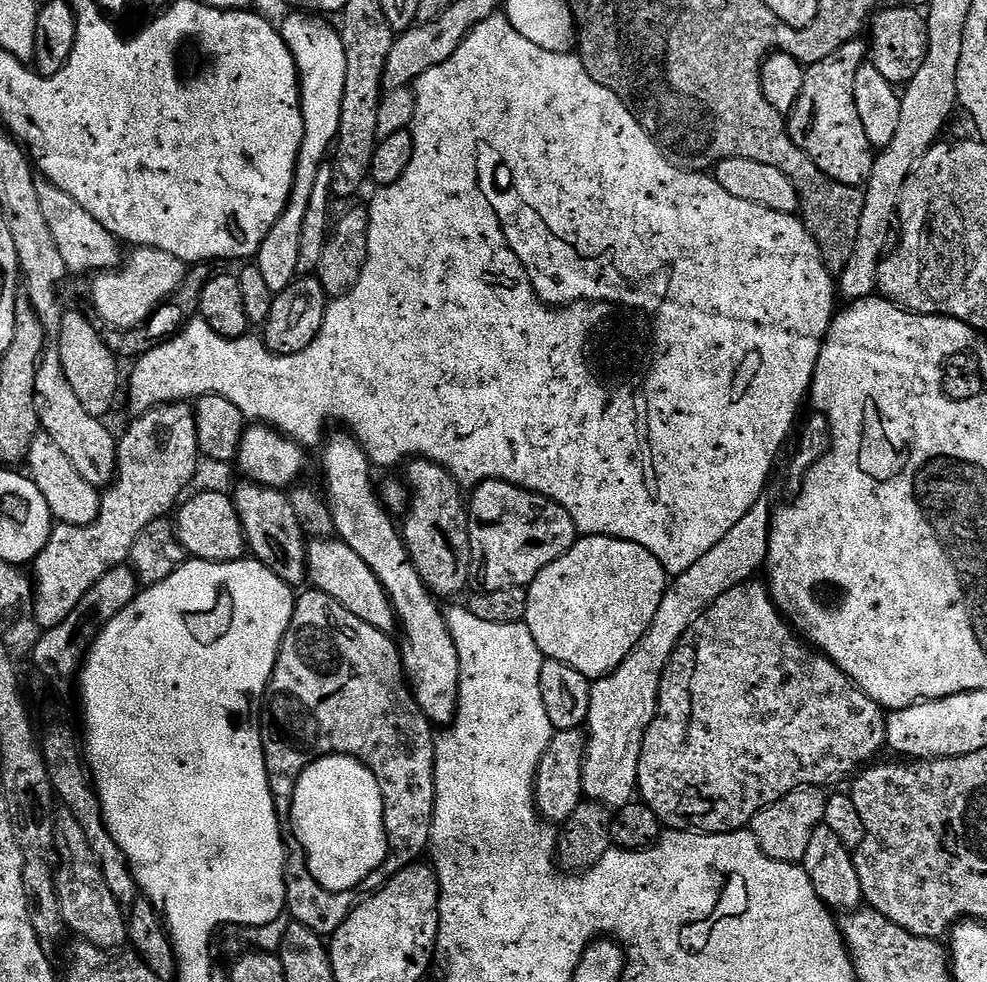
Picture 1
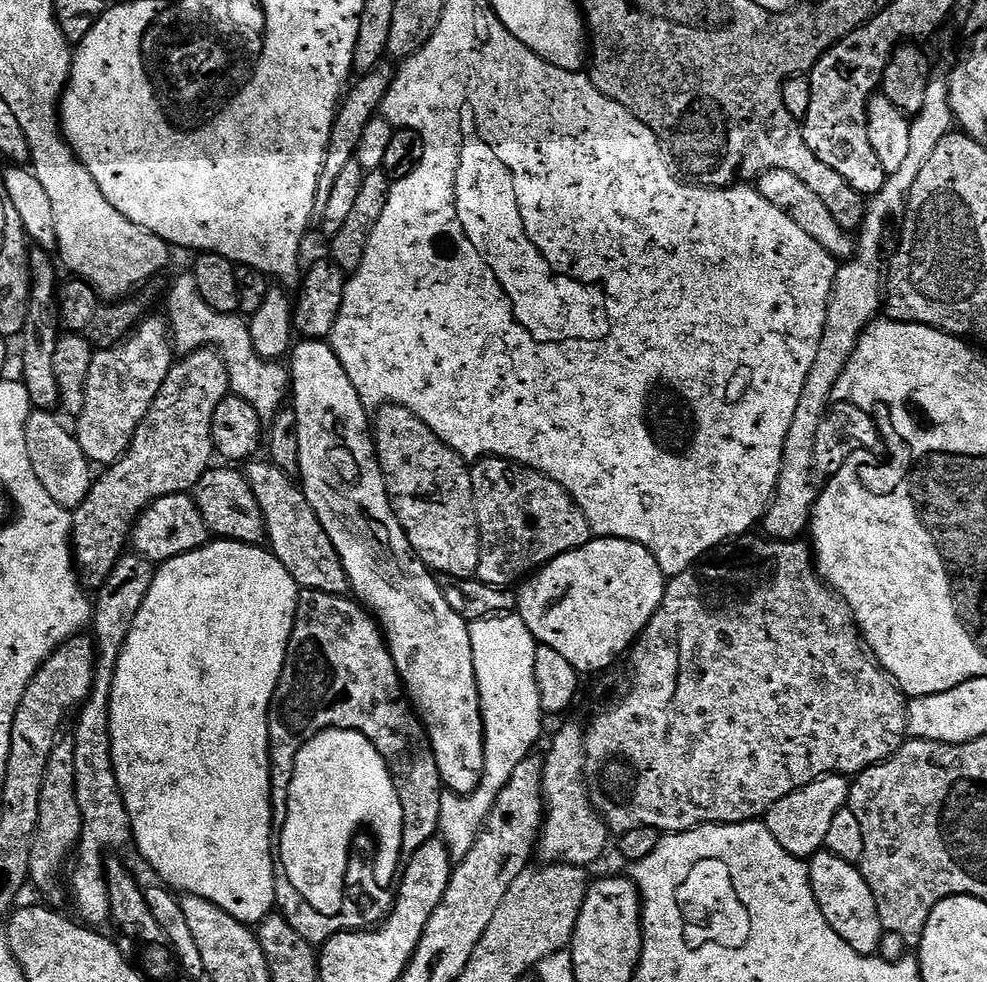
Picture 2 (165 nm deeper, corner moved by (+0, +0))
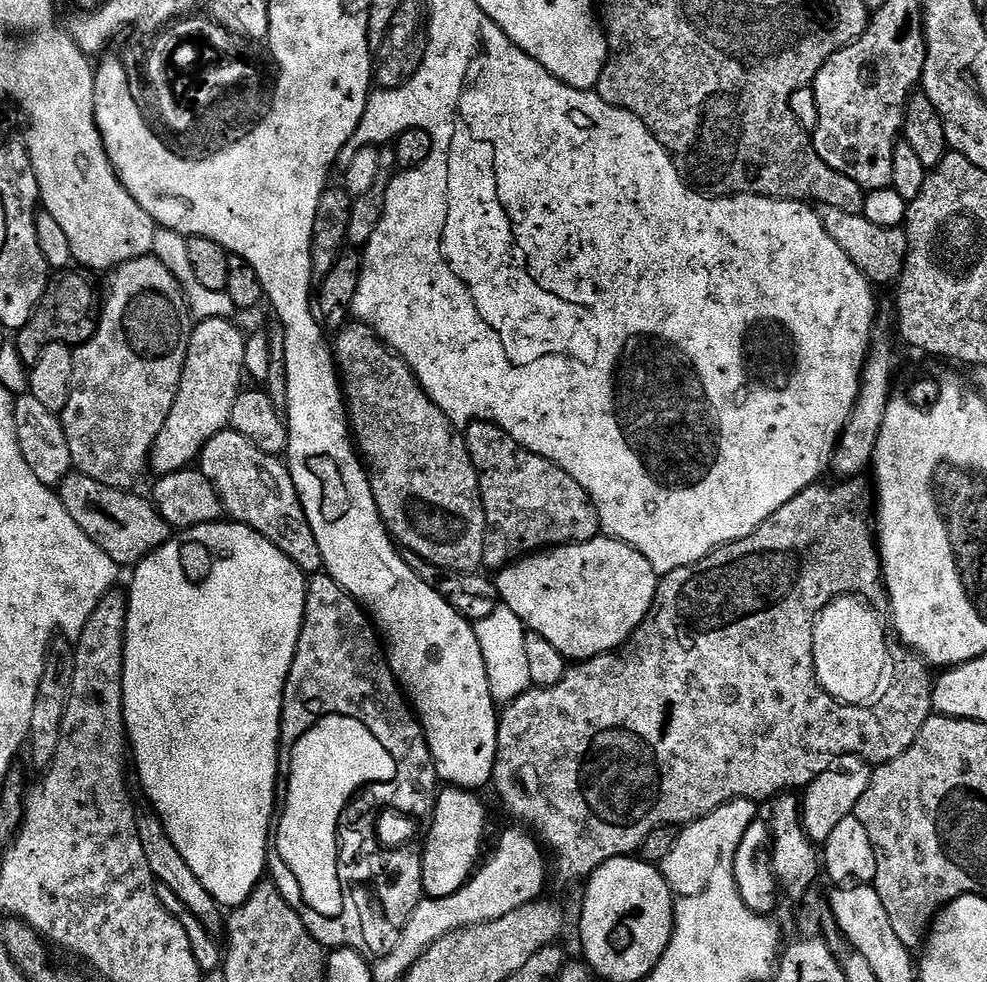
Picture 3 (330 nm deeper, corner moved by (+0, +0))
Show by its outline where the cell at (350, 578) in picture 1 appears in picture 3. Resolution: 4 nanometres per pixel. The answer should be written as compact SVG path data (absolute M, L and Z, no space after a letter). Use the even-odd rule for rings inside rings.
M225 430L206 442L200 451L198 470L214 486L225 513L235 523L245 524L262 534L262 538L274 542L274 546L278 546L278 550L282 550L282 554L286 554L286 558L290 558L290 562L298 565L305 574L316 574L323 569L322 550L318 550L294 478L281 457L266 454L258 450L254 442L242 438L242 434Z

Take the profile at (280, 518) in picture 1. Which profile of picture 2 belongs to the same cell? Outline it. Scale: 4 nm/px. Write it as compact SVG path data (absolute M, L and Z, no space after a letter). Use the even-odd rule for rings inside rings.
M232 466L213 467L197 482L194 499L209 533L221 540L237 540L243 544L263 545L266 540L262 506L250 490L250 482L243 471L235 472Z

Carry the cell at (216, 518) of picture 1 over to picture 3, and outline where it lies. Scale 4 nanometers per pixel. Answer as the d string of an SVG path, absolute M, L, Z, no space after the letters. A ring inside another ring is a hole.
M75 470L68 473L58 486L58 495L62 506L66 506L70 518L81 528L82 534L94 542L118 566L135 566L140 561L157 552L158 549L172 539L174 529L168 525L166 518L158 514L151 499L135 496L135 491L123 488L102 486L102 482L94 482L94 478L86 478L86 474Z

